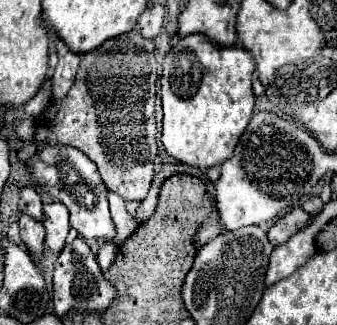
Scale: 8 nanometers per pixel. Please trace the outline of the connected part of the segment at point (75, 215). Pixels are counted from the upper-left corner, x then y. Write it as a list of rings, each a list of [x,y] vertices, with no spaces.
[[[61,143],[43,145],[43,149],[35,151],[23,163],[23,167],[29,171],[35,185],[39,185],[45,193],[57,197],[69,209],[71,227],[75,227],[83,239],[111,241],[115,237],[115,225],[107,203],[107,187],[99,177],[97,165],[85,153]]]

